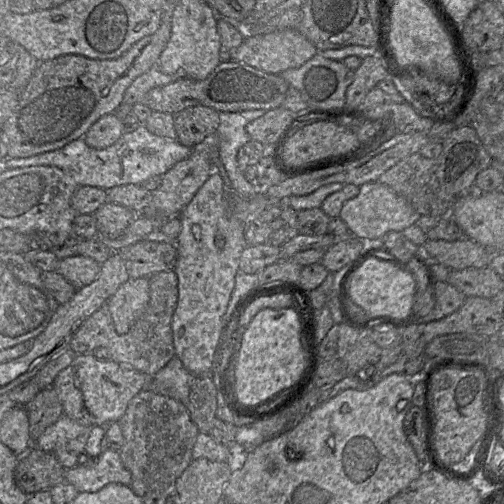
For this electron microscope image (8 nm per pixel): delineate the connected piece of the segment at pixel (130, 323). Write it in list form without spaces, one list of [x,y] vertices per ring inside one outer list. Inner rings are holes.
[[[149,277],[129,278],[107,301],[114,328],[120,335],[127,334],[146,310],[149,303]]]

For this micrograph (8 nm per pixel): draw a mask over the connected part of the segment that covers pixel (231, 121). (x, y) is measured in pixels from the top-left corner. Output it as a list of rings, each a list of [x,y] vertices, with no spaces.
[[[266,110],[219,113],[220,122],[216,131],[218,157],[227,173],[231,188],[242,197],[256,196],[254,185],[246,180],[238,168],[237,155],[239,149],[252,140],[246,131],[246,126],[263,116]]]

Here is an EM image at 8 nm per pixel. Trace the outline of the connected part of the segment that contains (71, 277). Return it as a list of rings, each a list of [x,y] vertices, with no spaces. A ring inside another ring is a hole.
[[[77,254],[61,259],[57,272],[76,289],[80,289],[91,284],[98,277],[101,265],[90,257]]]

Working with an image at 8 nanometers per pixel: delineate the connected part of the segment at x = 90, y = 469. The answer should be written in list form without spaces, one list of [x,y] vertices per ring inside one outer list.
[[[108,448],[93,460],[92,464],[64,469],[64,481],[72,484],[78,492],[97,492],[109,483],[130,486],[131,473],[118,451]]]

